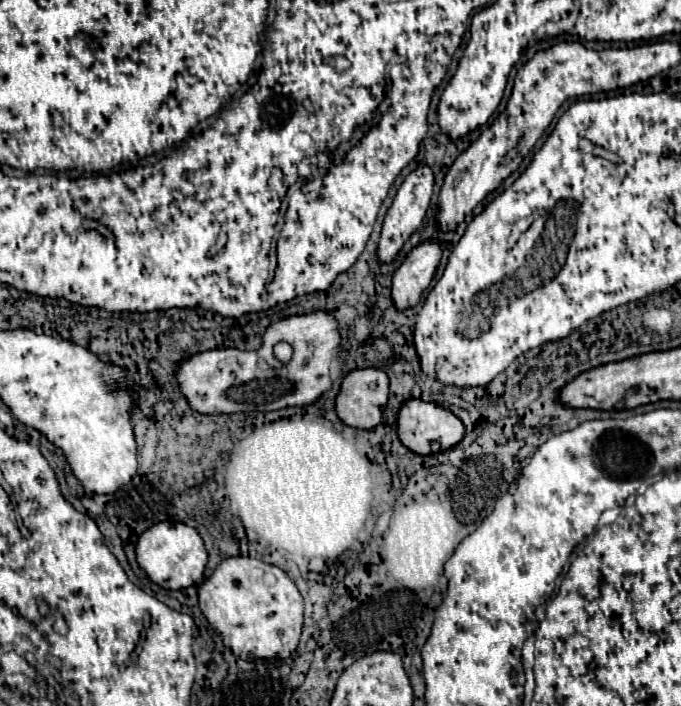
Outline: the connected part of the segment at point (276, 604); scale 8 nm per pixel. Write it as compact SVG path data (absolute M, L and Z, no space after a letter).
M249 556L225 558L215 568L215 572L201 586L197 586L197 594L199 594L199 610L207 618L209 626L219 634L223 644L231 648L235 656L243 660L289 658L289 654L297 648L303 628L303 598L281 568Z

